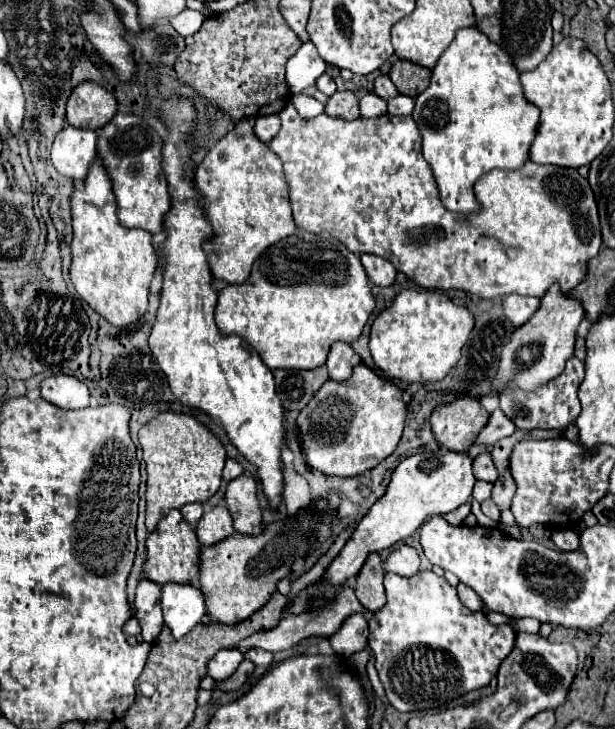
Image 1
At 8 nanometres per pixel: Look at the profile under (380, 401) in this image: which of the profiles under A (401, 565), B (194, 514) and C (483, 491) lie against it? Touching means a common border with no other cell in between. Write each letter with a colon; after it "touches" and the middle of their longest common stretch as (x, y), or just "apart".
A: apart
B: apart
C: apart

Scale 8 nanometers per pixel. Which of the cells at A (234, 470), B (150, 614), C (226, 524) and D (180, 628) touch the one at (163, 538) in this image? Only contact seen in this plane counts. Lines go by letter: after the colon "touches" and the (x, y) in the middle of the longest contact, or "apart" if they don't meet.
A: apart
B: touches (151, 580)
C: touches (197, 537)
D: touches (181, 582)

